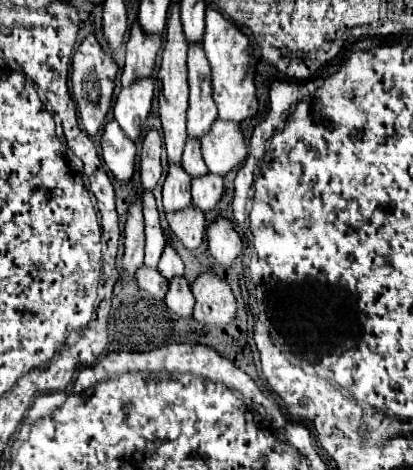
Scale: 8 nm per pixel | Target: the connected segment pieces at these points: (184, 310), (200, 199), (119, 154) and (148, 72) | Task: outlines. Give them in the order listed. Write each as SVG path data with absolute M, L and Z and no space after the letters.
M176 277L176 281L170 283L168 289L168 297L166 297L166 305L172 313L176 313L178 317L192 317L192 309L194 309L194 295L190 291L190 285L186 283L184 277Z
M200 177L200 181L192 181L192 205L202 213L210 213L216 209L222 199L222 177Z
M110 121L104 127L102 135L102 157L112 173L112 177L120 183L128 183L134 175L136 161L136 145L124 137L124 131L116 121Z
M134 23L130 31L130 41L126 43L126 65L120 77L122 87L130 87L138 79L152 77L154 59L160 45L162 45L160 41L152 41L152 37L144 37L144 33L140 33L140 25Z

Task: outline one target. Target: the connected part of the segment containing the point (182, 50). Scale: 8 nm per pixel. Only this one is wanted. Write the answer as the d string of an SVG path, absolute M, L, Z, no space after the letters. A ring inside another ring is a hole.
M178 5L172 7L168 25L166 25L166 41L162 53L162 65L158 71L158 81L162 81L160 89L160 121L164 129L164 145L168 153L168 163L180 165L184 145L186 145L186 111L188 111L188 83L186 83L186 51L188 45L184 41L184 33L180 29L180 9Z

